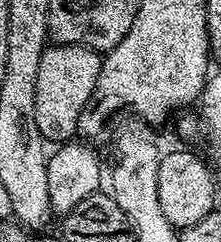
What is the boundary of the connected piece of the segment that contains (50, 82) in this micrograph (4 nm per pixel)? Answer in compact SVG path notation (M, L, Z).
M49 45L44 48L42 61L38 61L38 85L34 93L34 121L38 125L38 133L49 144L63 145L77 134L82 109L86 109L90 97L96 91L101 62L101 56L89 47Z

